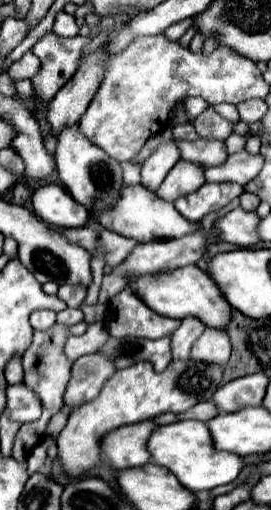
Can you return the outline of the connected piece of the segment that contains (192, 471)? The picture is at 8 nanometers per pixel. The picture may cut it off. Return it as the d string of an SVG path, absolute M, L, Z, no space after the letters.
M183 420L183 422L173 422L165 426L157 426L149 440L147 440L147 450L151 454L151 460L157 466L169 468L177 480L183 484L193 494L213 490L217 486L229 484L237 478L241 468L245 466L243 458L231 452L217 452L211 442L211 434L205 422L199 420Z

